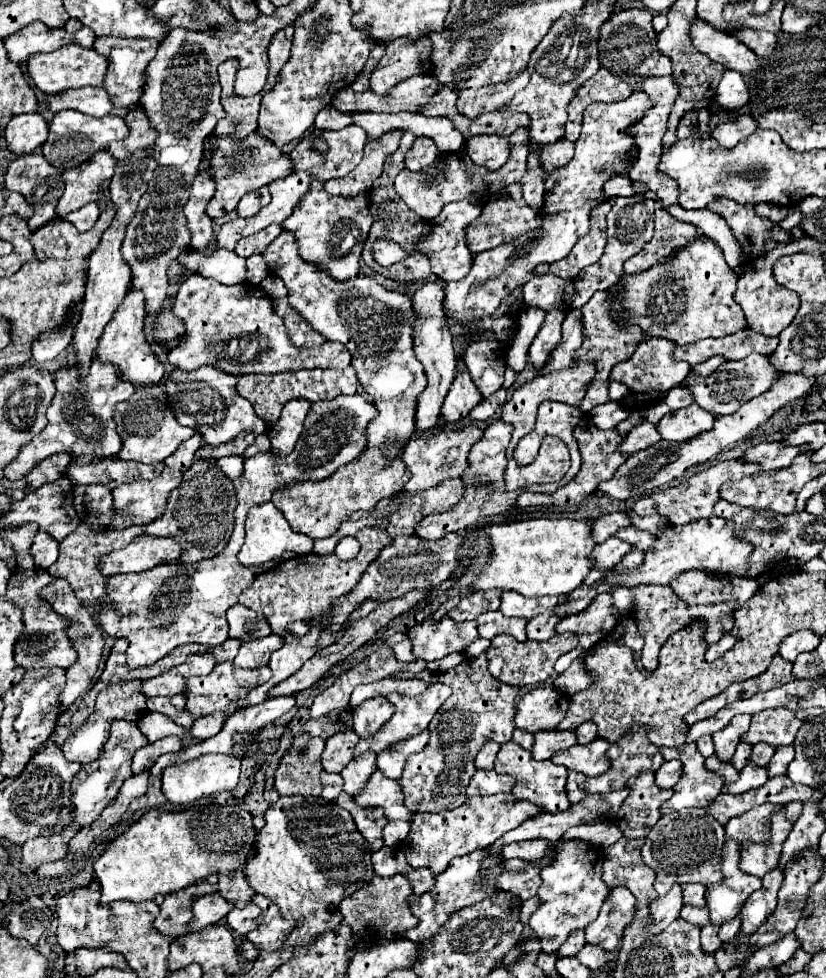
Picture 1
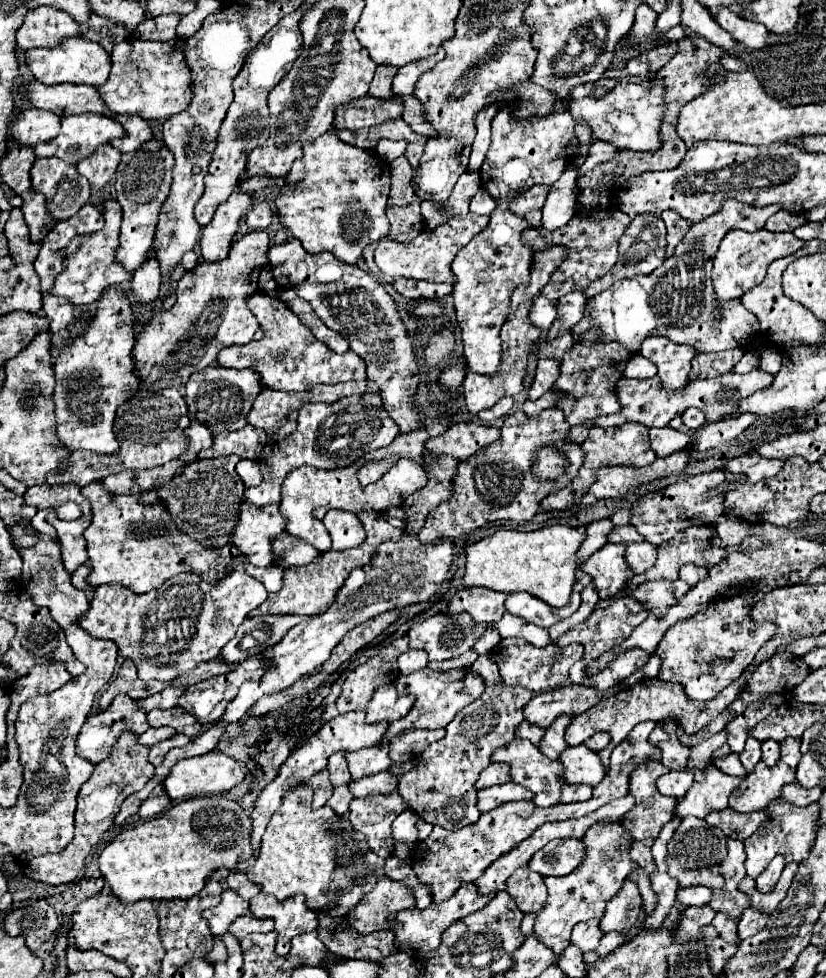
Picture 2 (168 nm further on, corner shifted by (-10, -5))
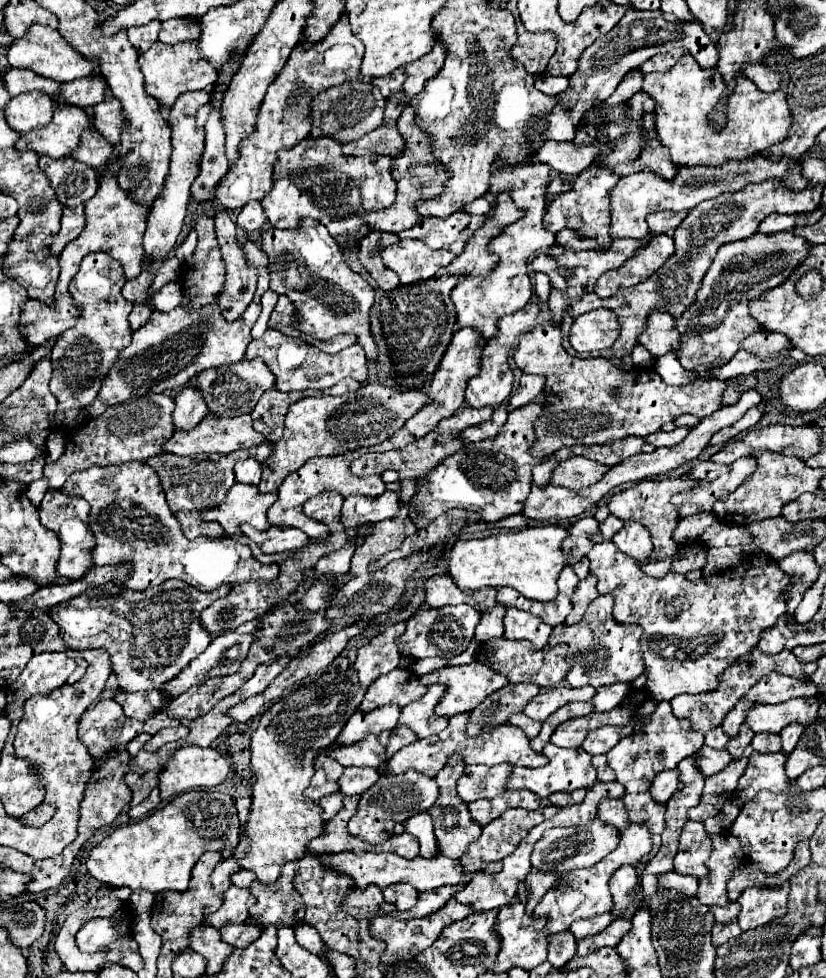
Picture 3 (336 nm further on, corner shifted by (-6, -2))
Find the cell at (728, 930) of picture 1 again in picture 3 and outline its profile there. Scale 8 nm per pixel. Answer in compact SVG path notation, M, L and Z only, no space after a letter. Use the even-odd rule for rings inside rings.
M785 882L781 888L747 888L739 896L741 914L737 918L741 930L751 930L763 926L785 914L785 902L789 894L789 884Z

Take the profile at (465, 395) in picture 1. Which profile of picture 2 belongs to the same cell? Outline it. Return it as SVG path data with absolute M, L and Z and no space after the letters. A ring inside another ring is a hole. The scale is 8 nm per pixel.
M525 301L523 305L519 305L509 315L509 319L505 321L505 325L501 329L501 337L503 337L503 371L497 371L495 375L467 373L465 383L463 383L463 391L465 391L467 409L473 417L483 409L493 407L501 397L515 397L523 389L523 377L525 377L525 371L527 371L527 357L533 349L533 341L539 341L539 337L541 337L541 329L531 325L531 319L529 319L531 305L533 305L533 301Z

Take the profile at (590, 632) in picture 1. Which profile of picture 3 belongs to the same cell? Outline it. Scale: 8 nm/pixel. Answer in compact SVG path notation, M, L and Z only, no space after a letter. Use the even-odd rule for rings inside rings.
M597 596L581 622L567 626L567 624L559 624L553 628L553 634L549 638L549 644L555 646L559 642L569 646L569 664L571 670L567 672L567 682L573 688L579 686L611 686L617 682L633 682L639 674L645 672L645 664L641 658L641 634L643 630L639 630L639 626L631 626L631 624L621 624L613 620L613 602L615 598L611 596Z

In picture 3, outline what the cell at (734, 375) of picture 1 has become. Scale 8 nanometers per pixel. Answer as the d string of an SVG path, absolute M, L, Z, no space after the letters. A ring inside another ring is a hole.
M547 320L535 330L527 332L521 338L513 358L523 372L545 376L545 390L561 396L561 402L545 404L541 418L535 422L537 444L531 448L533 456L547 456L561 450L563 446L569 448L577 444L603 444L631 434L647 436L681 414L695 414L697 418L705 418L721 408L723 390L727 390L731 382L743 380L743 390L757 388L759 384L757 374L745 374L743 378L733 380L697 378L683 386L665 384L655 370L631 370L623 374L623 370L619 370L607 358L581 360L567 354L563 348L561 326L553 320Z

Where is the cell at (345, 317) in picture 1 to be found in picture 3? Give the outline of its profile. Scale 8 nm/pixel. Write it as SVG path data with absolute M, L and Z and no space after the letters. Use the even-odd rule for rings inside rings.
M303 220L297 230L269 228L261 236L261 248L269 256L271 290L291 298L297 306L303 332L319 340L329 340L337 334L355 334L357 344L365 348L367 356L377 356L377 344L369 324L369 310L375 302L375 290L361 274L349 268L335 238L323 224Z

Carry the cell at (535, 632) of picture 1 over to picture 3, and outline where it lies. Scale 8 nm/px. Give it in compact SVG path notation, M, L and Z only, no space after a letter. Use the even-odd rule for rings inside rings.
M591 574L577 584L577 588L575 588L573 596L571 596L571 600L573 600L573 612L565 618L565 624L577 624L583 618L589 602L593 602L599 596L597 590L595 590L595 584L597 584L597 578L591 576Z

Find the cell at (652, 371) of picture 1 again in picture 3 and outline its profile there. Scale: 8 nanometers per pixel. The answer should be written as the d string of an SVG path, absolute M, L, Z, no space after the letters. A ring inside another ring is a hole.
M655 310L649 316L649 328L639 334L639 344L645 346L653 358L661 358L663 354L675 354L675 346L679 346L679 332L673 326L675 318L671 318L663 310Z

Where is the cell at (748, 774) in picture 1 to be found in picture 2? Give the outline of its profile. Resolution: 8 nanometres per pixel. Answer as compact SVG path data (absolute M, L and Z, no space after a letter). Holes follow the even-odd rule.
M759 761L755 769L745 777L743 785L731 793L729 807L741 813L765 809L769 801L779 797L783 785L789 783L795 783L795 771L789 769L783 761L773 767L767 767Z

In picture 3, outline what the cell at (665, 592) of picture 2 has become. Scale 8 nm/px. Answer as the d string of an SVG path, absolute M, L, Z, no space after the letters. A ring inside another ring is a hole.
M611 540L599 542L591 548L587 554L591 562L591 574L597 576L597 590L599 594L613 594L615 596L615 608L613 618L617 622L635 622L643 628L643 660L645 660L645 674L647 682L645 688L655 696L657 702L671 700L677 694L701 694L701 692L713 692L719 688L719 674L733 666L739 658L743 658L747 652L751 652L761 634L775 626L779 616L787 612L785 598L779 594L789 586L787 574L777 566L777 562L771 562L769 556L751 556L751 560L741 562L737 568L731 568L727 572L719 572L709 576L707 580L685 580L683 574L667 574L665 578L651 578L645 576L639 564L623 554Z

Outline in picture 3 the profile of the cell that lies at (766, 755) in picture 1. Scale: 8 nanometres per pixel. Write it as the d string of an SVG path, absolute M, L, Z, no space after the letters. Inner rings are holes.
M755 734L751 746L759 754L781 752L781 738L779 738L779 734Z

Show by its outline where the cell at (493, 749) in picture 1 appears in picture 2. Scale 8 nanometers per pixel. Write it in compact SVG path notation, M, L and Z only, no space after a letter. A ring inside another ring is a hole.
M489 763L477 783L475 783L475 789L487 789L487 787L493 787L493 785L501 785L501 783L509 783L511 781L511 775L509 775L509 765L503 765L503 763Z

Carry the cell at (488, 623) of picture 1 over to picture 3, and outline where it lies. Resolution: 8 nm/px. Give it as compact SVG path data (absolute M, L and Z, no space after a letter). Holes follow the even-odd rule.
M507 608L505 616L503 616L503 626L505 626L505 638L511 640L529 640L533 642L537 648L543 648L553 632L551 626L543 624L537 616L533 616L531 612L519 610L519 608Z

